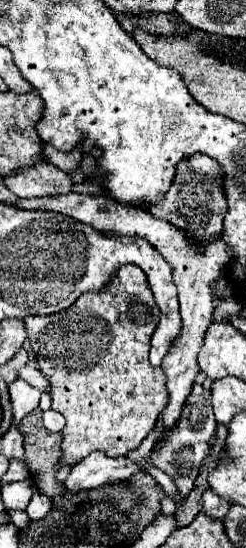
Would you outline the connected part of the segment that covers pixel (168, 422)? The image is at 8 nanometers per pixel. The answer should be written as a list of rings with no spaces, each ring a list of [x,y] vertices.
[[[70,192],[66,196],[18,200],[16,206],[24,208],[24,210],[52,210],[58,214],[66,214],[82,224],[88,224],[88,226],[92,226],[96,230],[104,230],[104,232],[116,232],[116,234],[124,234],[124,236],[142,236],[166,258],[166,262],[172,268],[174,284],[178,288],[180,316],[182,316],[182,324],[184,324],[182,334],[178,336],[178,342],[168,352],[166,360],[162,362],[162,370],[168,376],[170,400],[168,400],[166,408],[162,410],[160,420],[164,422],[166,430],[172,428],[176,424],[176,420],[180,418],[182,404],[186,402],[186,398],[192,390],[192,382],[198,374],[196,356],[200,352],[200,346],[204,344],[204,334],[210,326],[212,312],[214,312],[214,296],[212,296],[210,284],[214,280],[222,278],[226,274],[226,266],[230,264],[230,246],[222,240],[222,234],[218,236],[218,240],[214,240],[214,244],[206,244],[206,248],[202,248],[202,252],[194,252],[194,240],[186,240],[186,232],[178,232],[178,228],[174,228],[172,224],[166,224],[164,220],[154,218],[144,208],[126,206],[126,204],[114,202],[112,198],[106,198],[106,196],[86,196],[86,194]]]

